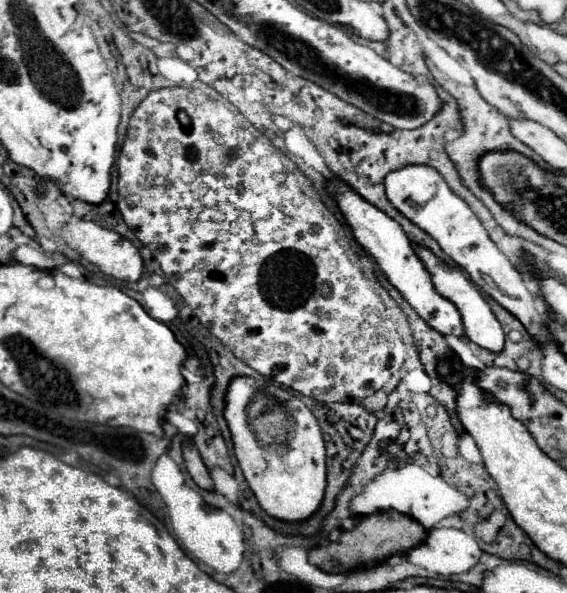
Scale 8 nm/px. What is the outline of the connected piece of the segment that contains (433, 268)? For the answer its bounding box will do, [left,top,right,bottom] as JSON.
[418,247,506,353]

